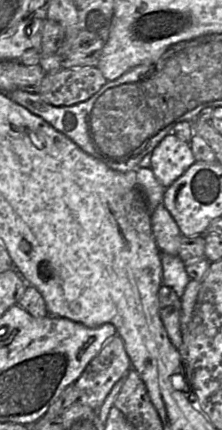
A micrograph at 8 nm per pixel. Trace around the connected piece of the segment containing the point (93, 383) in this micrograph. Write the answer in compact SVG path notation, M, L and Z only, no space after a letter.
M115 335L103 345L76 380L78 402L98 410L113 386L130 368L124 341Z

